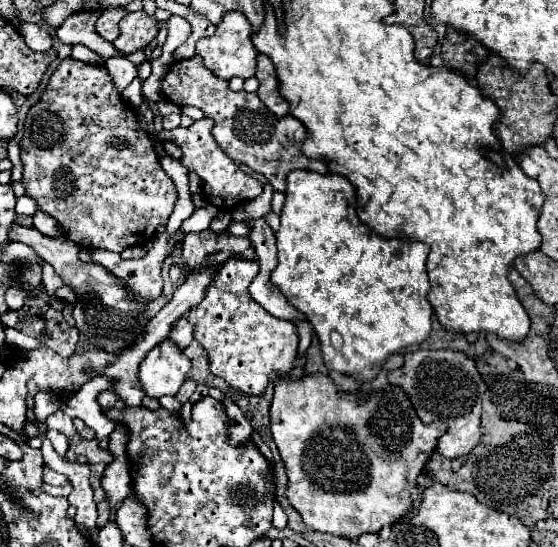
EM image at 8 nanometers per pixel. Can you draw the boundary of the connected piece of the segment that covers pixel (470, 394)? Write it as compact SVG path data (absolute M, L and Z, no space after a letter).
M416 350L406 352L402 368L388 374L388 382L404 388L416 414L422 422L442 420L448 424L448 432L438 438L436 452L446 458L458 458L468 454L480 442L480 410L486 384L476 368L476 362L458 350Z

